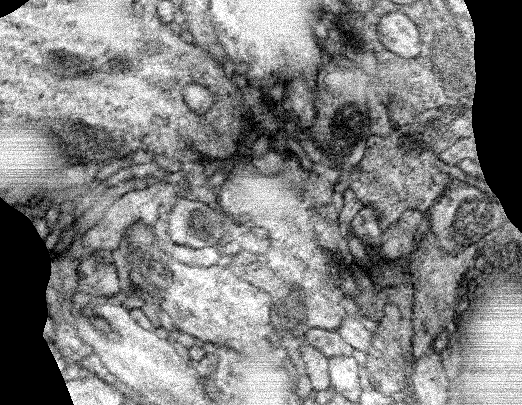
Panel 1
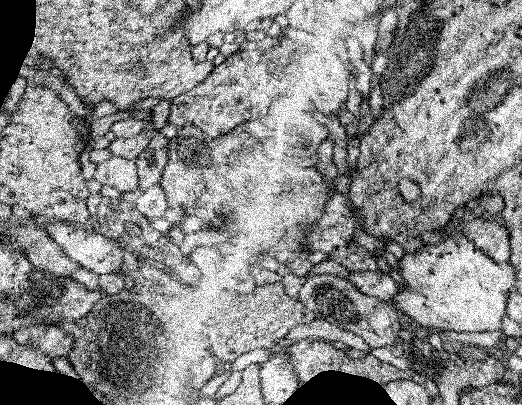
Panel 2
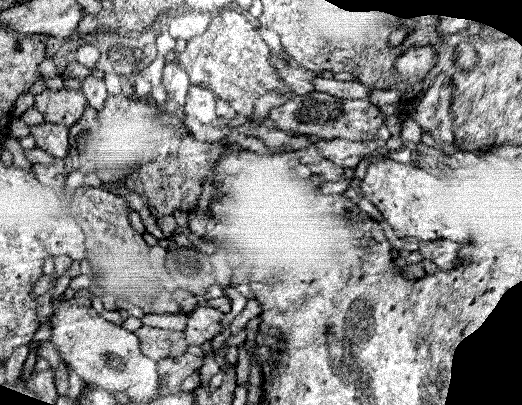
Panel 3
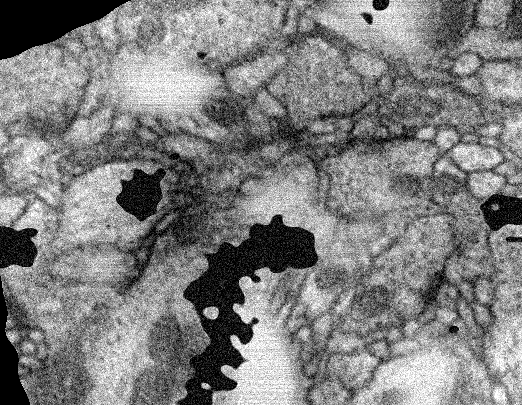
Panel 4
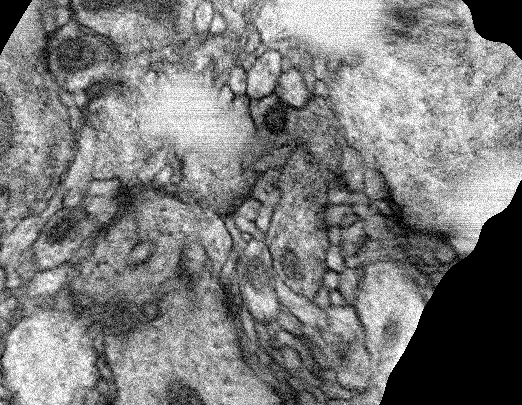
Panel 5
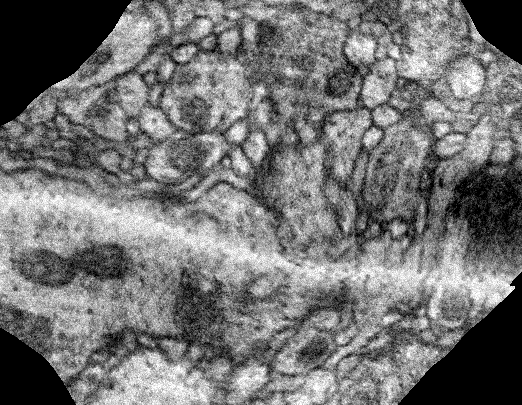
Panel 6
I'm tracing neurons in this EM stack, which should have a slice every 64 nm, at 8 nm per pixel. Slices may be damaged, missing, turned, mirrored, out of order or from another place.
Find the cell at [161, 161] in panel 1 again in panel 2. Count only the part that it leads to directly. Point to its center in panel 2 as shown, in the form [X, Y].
[366, 118]

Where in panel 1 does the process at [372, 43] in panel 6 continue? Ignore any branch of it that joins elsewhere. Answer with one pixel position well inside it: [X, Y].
[318, 365]

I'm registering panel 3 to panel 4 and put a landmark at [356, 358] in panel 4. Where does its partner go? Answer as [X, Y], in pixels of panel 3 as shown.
[156, 331]

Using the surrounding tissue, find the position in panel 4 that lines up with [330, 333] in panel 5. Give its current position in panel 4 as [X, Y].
[341, 357]

